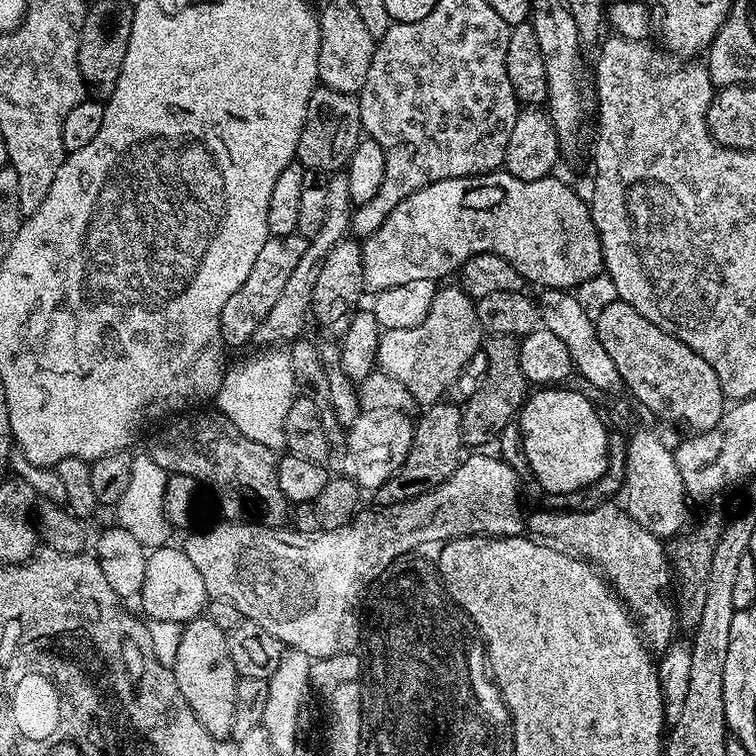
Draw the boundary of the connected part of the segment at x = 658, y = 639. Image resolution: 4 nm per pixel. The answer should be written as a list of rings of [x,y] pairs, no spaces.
[[[600,504],[585,512],[536,512],[533,516],[531,513],[526,520],[526,532],[529,537],[551,542],[598,566],[613,592],[631,612],[640,635],[653,653],[664,652],[677,639],[678,613],[665,541],[638,526],[621,505],[619,508],[616,504]]]

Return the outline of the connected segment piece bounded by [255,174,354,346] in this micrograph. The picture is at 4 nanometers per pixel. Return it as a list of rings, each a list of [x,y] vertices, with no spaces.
[[[329,175],[326,190],[328,191],[326,219],[322,221],[322,227],[318,229],[318,234],[314,234],[308,240],[306,254],[302,254],[302,258],[298,258],[298,266],[294,266],[290,279],[286,281],[286,287],[278,293],[278,298],[274,301],[274,307],[270,309],[270,314],[266,314],[266,318],[258,326],[255,339],[264,343],[261,345],[276,346],[281,343],[279,340],[291,342],[299,340],[305,335],[304,323],[309,323],[310,320],[314,285],[318,282],[318,273],[322,271],[322,262],[326,262],[326,254],[330,254],[330,250],[334,250],[334,246],[338,246],[338,242],[349,235],[354,205],[350,198],[350,182],[347,175]]]

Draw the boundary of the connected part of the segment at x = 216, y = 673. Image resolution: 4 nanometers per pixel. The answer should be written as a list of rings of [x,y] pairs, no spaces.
[[[207,618],[189,620],[182,627],[178,652],[170,667],[178,682],[178,690],[182,690],[182,698],[186,698],[198,722],[202,722],[204,729],[214,738],[229,737],[232,733],[234,690],[238,677],[234,662],[230,662],[227,635]]]

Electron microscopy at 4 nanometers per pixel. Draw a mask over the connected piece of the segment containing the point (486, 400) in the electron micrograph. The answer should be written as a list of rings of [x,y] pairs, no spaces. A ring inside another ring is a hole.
[[[489,335],[482,344],[482,356],[488,359],[484,377],[472,392],[472,397],[462,404],[462,438],[472,450],[480,450],[508,428],[508,423],[517,419],[530,392],[528,379],[522,374],[520,365],[520,340],[514,336]]]

